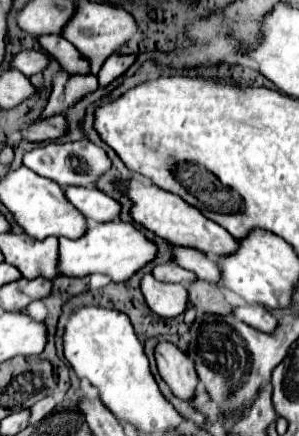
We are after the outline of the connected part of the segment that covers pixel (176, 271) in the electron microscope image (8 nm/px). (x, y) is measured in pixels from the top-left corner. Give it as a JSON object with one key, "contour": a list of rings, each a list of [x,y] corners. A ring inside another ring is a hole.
{"contour":[[[166,262],[166,264],[154,266],[152,276],[154,276],[156,280],[162,280],[162,282],[192,282],[192,280],[194,280],[194,274],[192,274],[192,272],[180,268],[180,266],[174,264],[174,262]]]}

